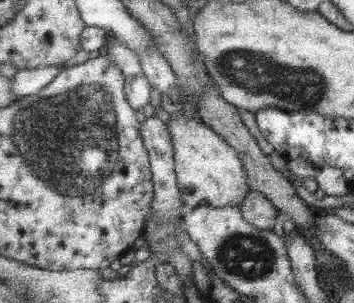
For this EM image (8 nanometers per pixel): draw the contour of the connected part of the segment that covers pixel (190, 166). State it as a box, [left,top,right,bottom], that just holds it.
[167,107,252,211]

